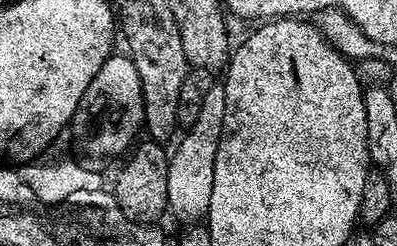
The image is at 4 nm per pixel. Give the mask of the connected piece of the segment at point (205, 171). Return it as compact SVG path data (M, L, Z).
M214 83L198 110L194 123L183 130L184 138L171 150L166 175L166 195L168 209L184 223L196 223L207 218L210 205L210 190L214 187L214 159L224 136L224 116L226 115L226 95L224 86Z

